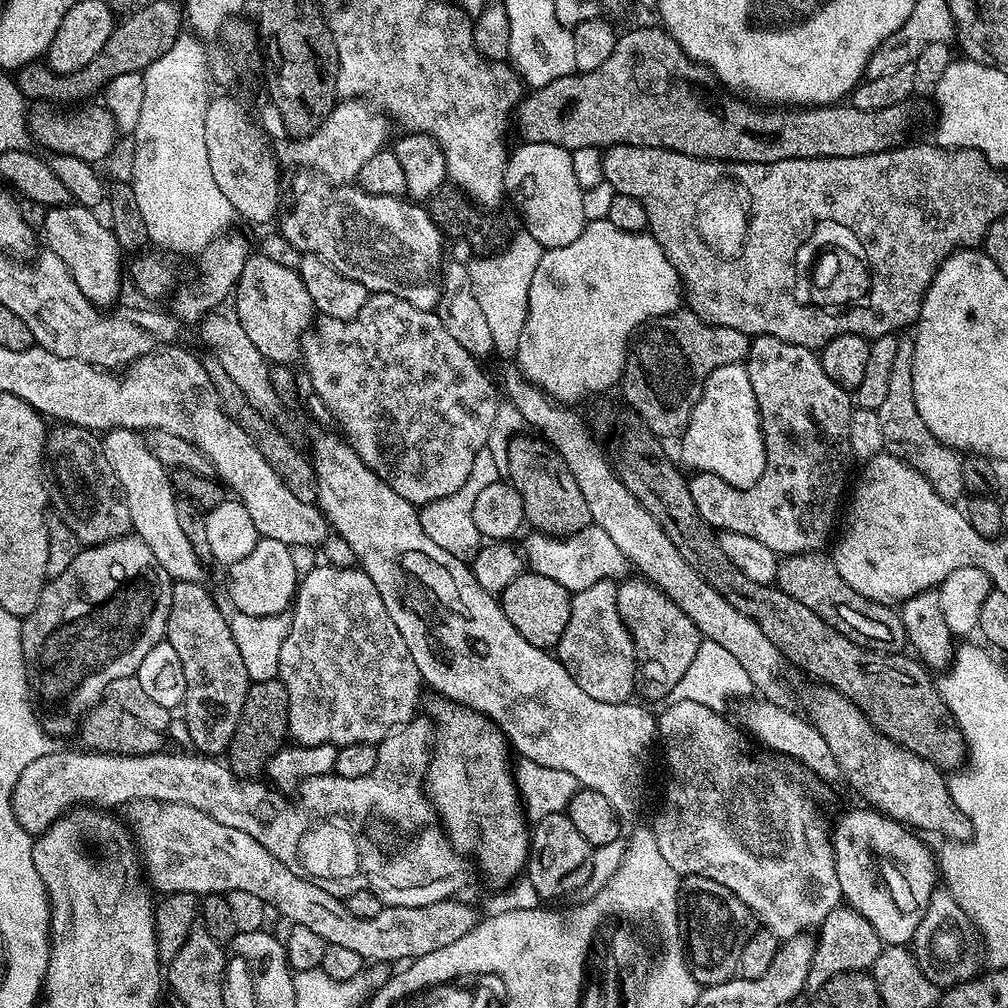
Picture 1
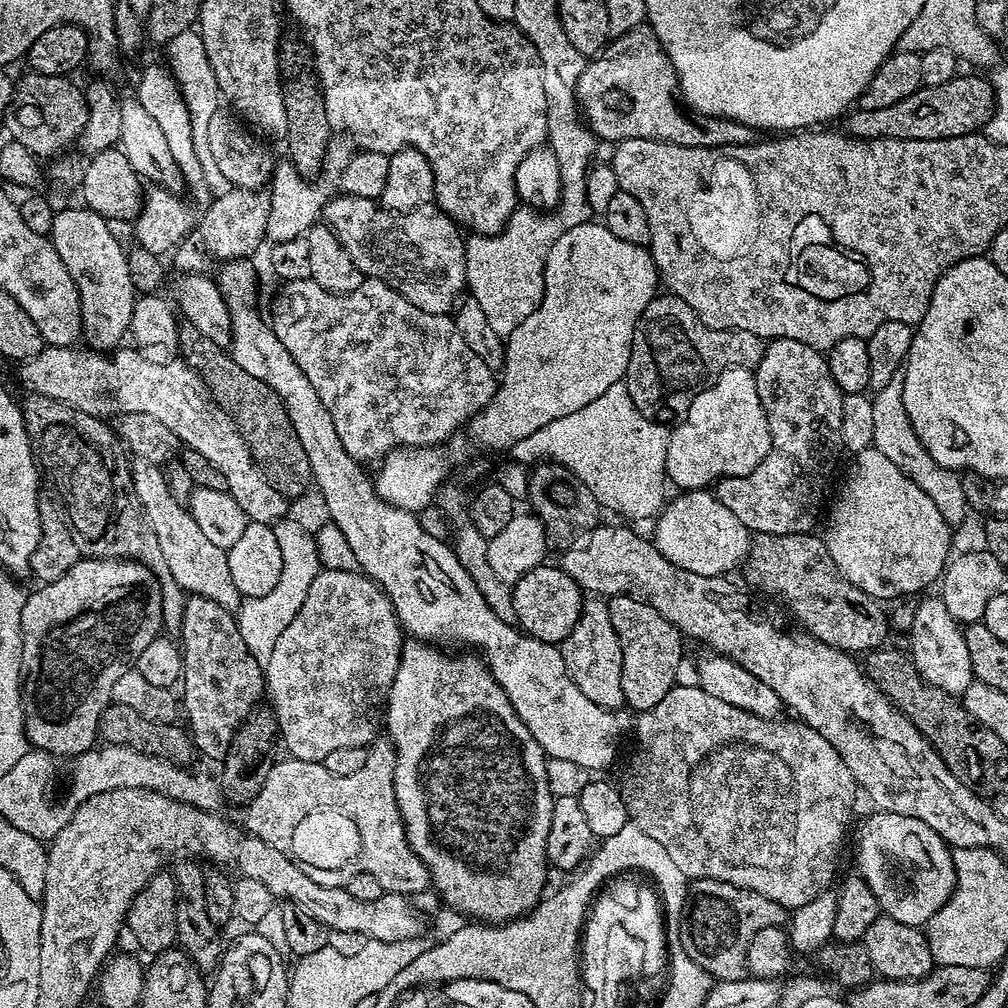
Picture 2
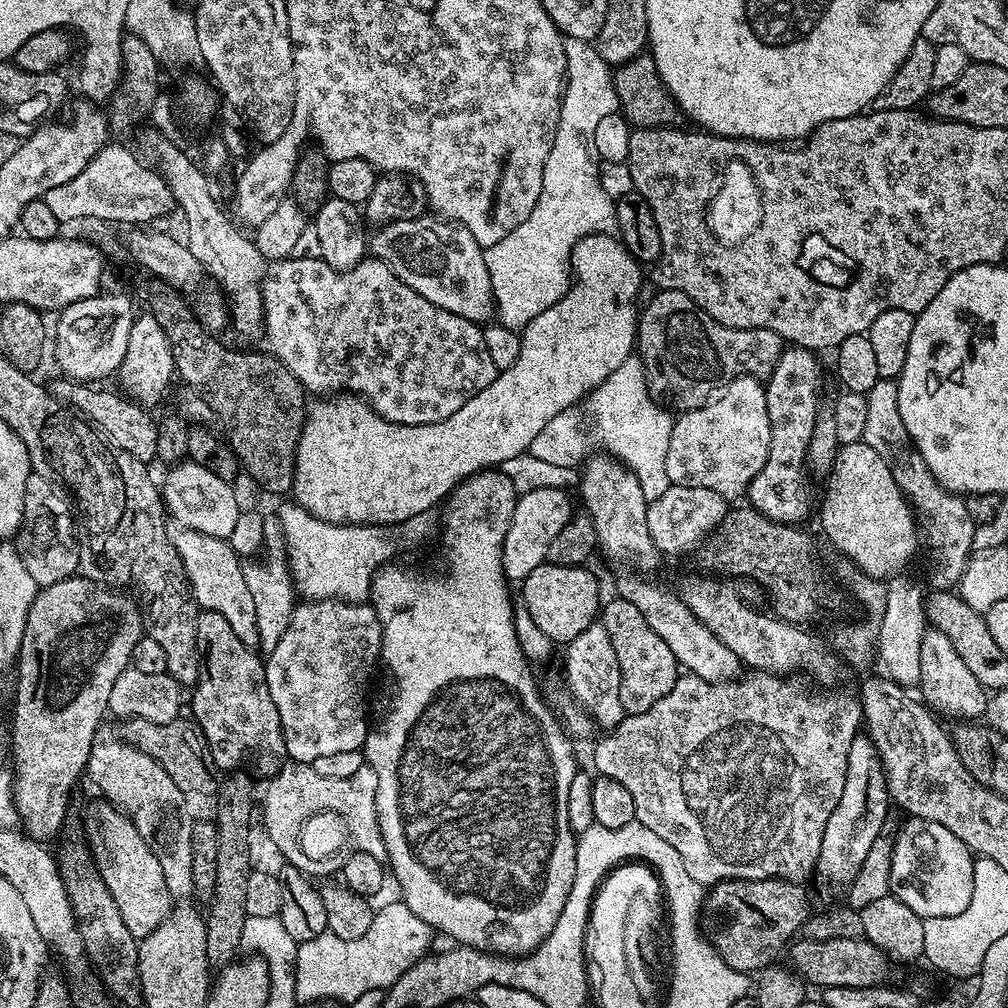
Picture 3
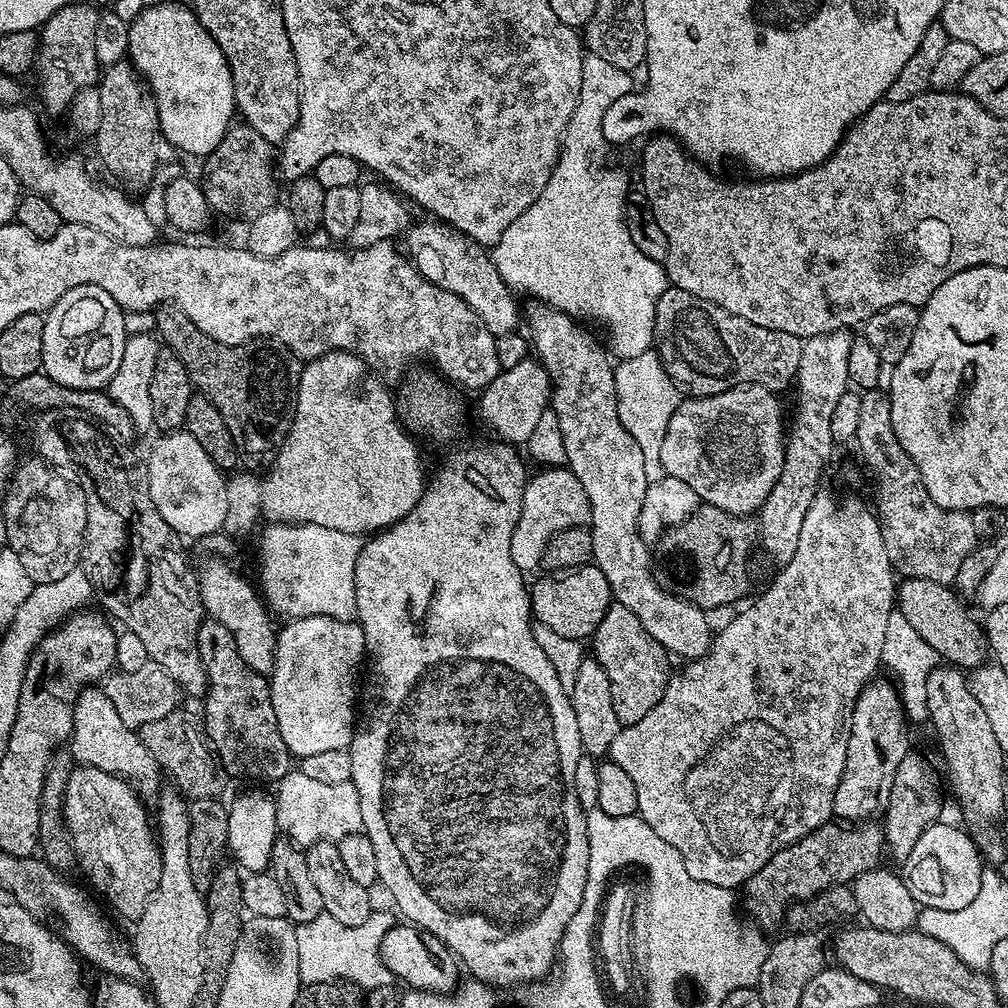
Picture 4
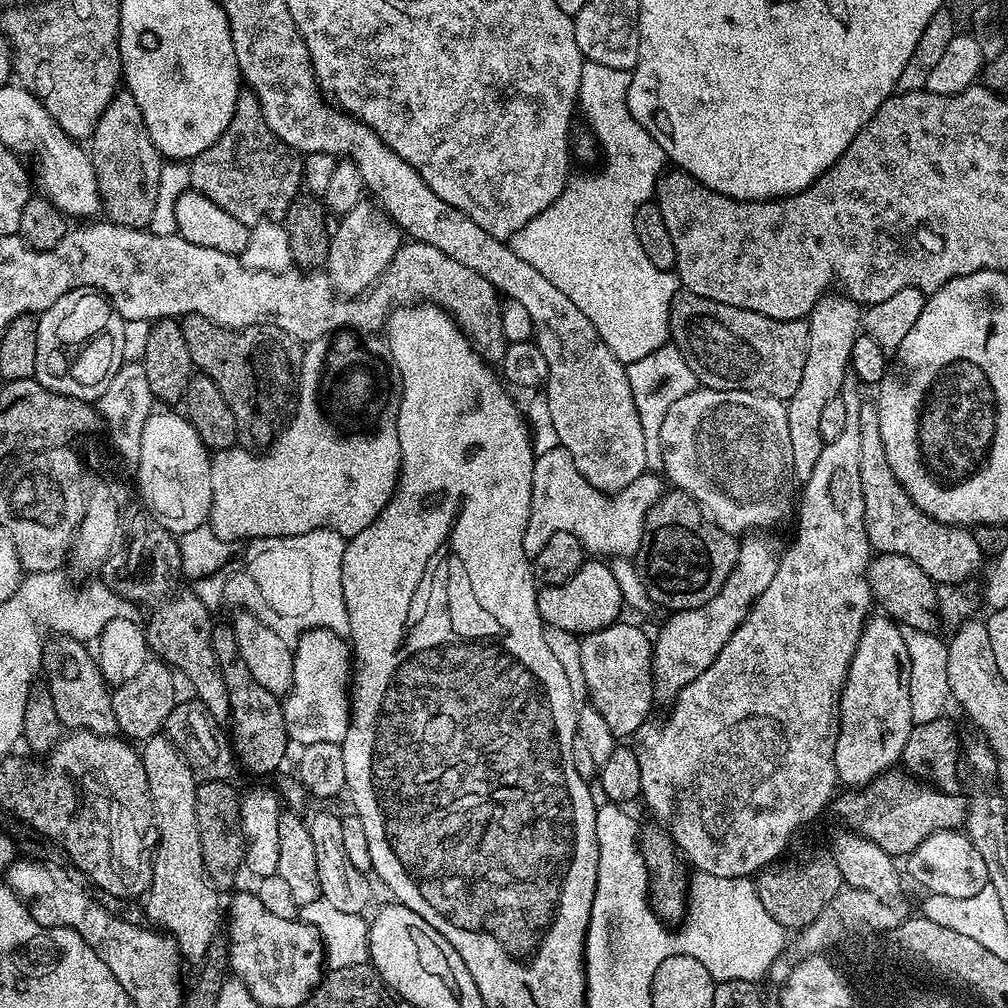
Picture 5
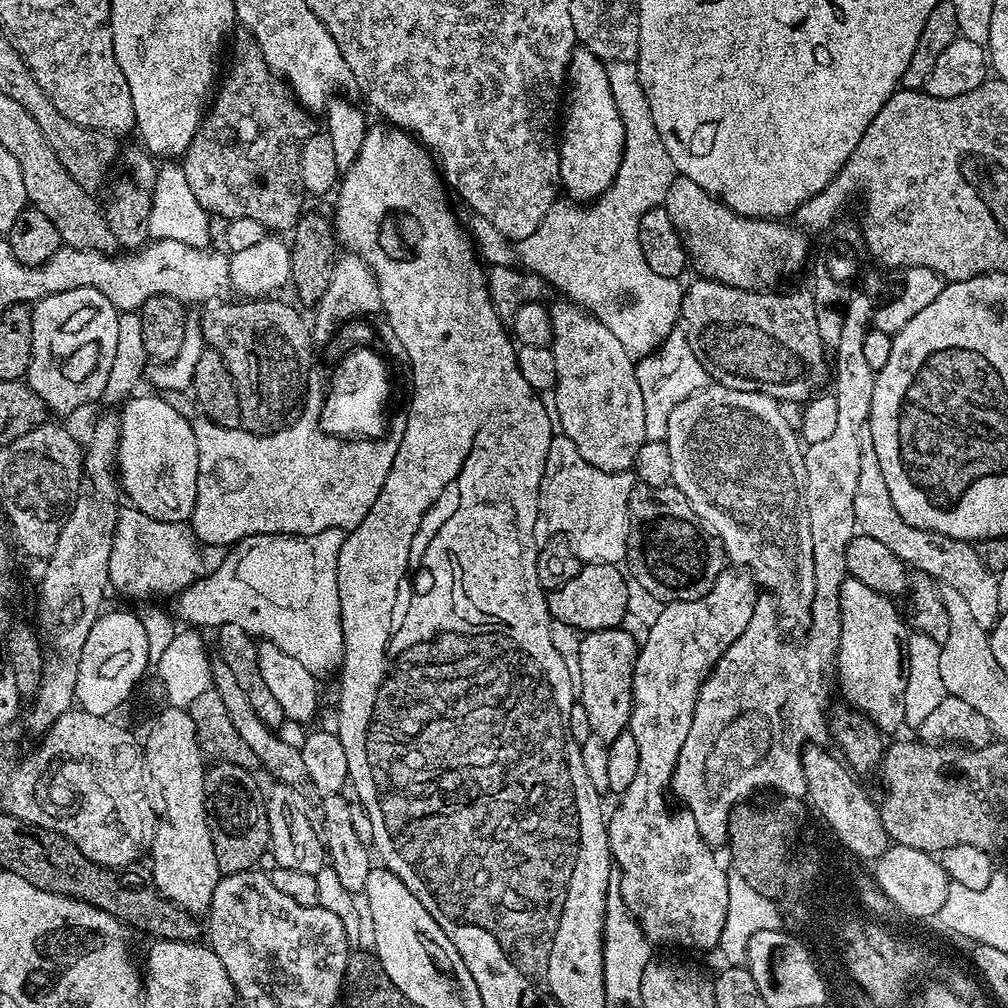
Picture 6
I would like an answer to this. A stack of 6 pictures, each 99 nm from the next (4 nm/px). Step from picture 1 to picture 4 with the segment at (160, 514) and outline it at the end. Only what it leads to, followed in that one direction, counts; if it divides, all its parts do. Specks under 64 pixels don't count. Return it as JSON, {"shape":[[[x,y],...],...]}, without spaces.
{"shape":[[[224,558],[209,559],[204,569],[199,569],[200,597],[204,603],[205,613],[211,619],[222,622],[230,634],[234,634],[234,643],[238,646],[238,654],[242,654],[242,662],[250,666],[250,670],[271,673],[276,664],[277,625],[272,625],[273,617],[264,603],[261,593],[257,591],[244,576],[239,576]]]}

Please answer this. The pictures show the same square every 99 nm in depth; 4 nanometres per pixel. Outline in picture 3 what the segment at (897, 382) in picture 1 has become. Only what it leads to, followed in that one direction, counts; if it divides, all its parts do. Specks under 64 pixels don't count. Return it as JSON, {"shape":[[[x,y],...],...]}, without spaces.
{"shape":[[[881,379],[866,395],[866,434],[863,441],[874,446],[874,450],[878,450],[878,454],[888,461],[894,482],[898,482],[898,490],[902,490],[904,499],[922,521],[922,548],[928,551],[928,580],[933,584],[931,587],[936,590],[955,589],[974,551],[972,539],[977,527],[966,511],[966,499],[943,488],[938,478],[930,474],[926,458],[922,458],[920,451],[912,447],[910,434],[906,426],[902,426],[902,414],[898,414],[896,380]]]}

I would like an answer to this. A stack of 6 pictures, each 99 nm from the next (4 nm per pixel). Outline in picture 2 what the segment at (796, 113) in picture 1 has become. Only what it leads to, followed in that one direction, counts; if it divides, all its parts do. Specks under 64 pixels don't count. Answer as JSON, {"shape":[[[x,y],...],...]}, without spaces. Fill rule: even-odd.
{"shape":[[[641,26],[615,37],[602,54],[589,59],[576,84],[576,98],[592,135],[604,142],[650,138],[680,146],[717,148],[723,144],[751,144],[754,140],[753,129],[745,124],[727,120],[725,116],[707,116],[689,105],[680,89],[678,74],[651,26]],[[958,74],[950,82],[942,82],[942,86],[921,86],[910,98],[902,98],[902,102],[894,102],[894,106],[883,110],[860,108],[853,111],[847,117],[846,128],[860,140],[937,140],[980,132],[995,110],[996,91],[992,89],[991,79]]]}

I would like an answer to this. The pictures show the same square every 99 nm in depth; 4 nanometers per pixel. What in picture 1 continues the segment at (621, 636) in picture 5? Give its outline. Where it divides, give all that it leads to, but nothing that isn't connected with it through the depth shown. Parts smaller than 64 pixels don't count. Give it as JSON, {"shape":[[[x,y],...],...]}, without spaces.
{"shape":[[[624,578],[619,581],[616,597],[618,614],[632,635],[636,647],[638,684],[648,696],[671,697],[674,686],[682,682],[682,674],[694,662],[694,655],[702,643],[702,637],[694,622],[665,592],[660,591],[650,580]]]}

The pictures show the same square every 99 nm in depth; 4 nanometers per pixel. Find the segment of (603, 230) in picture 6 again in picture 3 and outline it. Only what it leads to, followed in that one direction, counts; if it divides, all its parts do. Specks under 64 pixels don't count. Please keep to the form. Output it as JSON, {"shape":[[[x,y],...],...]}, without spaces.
{"shape":[[[565,39],[564,49],[568,74],[564,81],[564,98],[560,102],[560,121],[556,127],[554,142],[550,146],[550,154],[546,158],[546,166],[542,170],[542,194],[538,194],[538,202],[534,210],[530,210],[530,218],[526,218],[522,226],[506,234],[502,242],[494,242],[494,246],[484,249],[486,270],[490,270],[492,297],[496,299],[495,315],[499,323],[513,330],[523,330],[531,320],[538,318],[538,314],[542,314],[542,310],[554,306],[554,302],[568,293],[574,246],[579,240],[593,236],[595,232],[615,233],[615,199],[635,191],[627,161],[601,161],[594,146],[594,130],[598,122],[604,116],[615,113],[619,107],[613,69],[591,43]]]}

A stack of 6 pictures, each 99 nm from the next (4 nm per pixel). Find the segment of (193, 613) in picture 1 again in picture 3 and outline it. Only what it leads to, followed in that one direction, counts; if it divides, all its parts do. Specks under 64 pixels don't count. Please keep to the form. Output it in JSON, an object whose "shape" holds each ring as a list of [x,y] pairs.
{"shape":[[[201,611],[197,615],[196,649],[200,665],[198,678],[190,692],[190,716],[204,736],[213,765],[220,770],[240,770],[247,766],[257,777],[260,775],[264,776],[263,778],[278,775],[288,760],[288,751],[282,734],[282,722],[278,718],[278,706],[274,706],[274,698],[270,698],[270,686],[266,682],[264,669],[265,661],[253,649],[244,645],[242,638],[238,638],[238,634],[234,634],[234,629],[226,623],[226,618],[222,618],[222,614],[217,612]]]}

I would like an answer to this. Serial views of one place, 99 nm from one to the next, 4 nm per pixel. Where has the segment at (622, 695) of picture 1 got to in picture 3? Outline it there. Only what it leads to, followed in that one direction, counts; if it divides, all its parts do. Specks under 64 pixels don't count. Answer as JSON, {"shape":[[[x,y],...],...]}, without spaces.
{"shape":[[[599,622],[586,626],[586,630],[582,630],[578,638],[570,641],[563,652],[564,676],[568,679],[569,690],[577,700],[575,703],[591,716],[597,729],[611,730],[618,727],[626,713],[620,693],[618,654],[614,654],[614,646],[610,643],[610,634],[606,634],[606,626]]]}

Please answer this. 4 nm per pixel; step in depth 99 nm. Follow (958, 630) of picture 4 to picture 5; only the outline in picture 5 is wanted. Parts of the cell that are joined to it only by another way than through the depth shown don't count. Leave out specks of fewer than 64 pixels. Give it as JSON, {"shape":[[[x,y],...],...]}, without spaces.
{"shape":[[[881,552],[868,562],[868,585],[875,607],[889,620],[895,620],[905,628],[931,633],[937,631],[936,584],[922,566],[914,566],[914,562],[910,562],[910,558],[902,558],[902,554]]]}

